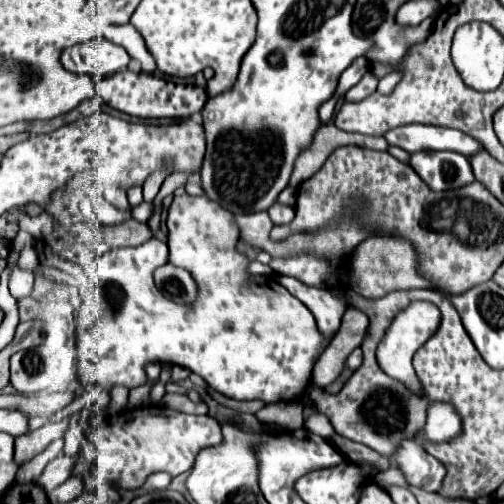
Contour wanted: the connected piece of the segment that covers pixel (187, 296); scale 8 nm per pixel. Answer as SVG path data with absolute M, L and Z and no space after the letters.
M165 263L163 267L155 269L153 279L155 279L155 285L159 287L159 291L167 299L171 299L175 303L193 303L195 301L197 287L195 287L193 277L185 269Z

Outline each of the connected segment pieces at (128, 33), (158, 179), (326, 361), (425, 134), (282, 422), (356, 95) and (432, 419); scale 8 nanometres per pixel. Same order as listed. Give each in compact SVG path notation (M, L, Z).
M127 23L127 25L111 25L111 27L105 31L105 39L113 41L113 43L117 43L117 45L121 45L121 47L125 47L127 53L129 53L133 59L141 61L143 71L153 73L153 71L157 69L157 67L155 67L155 61L151 59L151 53L149 53L147 47L145 47L143 37L141 37L139 31L135 31L129 23Z
M151 175L151 179L147 179L147 183L143 183L143 197L145 197L145 203L151 203L151 201L155 199L155 195L159 193L163 181L165 181L163 175Z
M353 307L346 309L337 337L331 341L331 345L325 349L325 353L315 363L313 383L317 387L327 387L341 375L341 371L345 369L347 357L351 355L353 349L361 345L368 326L369 318L365 313Z
M403 125L387 131L389 145L397 145L409 153L417 151L455 151L465 157L473 157L483 149L479 141L459 129L435 127L435 125Z
M273 403L273 405L265 405L257 417L263 423L275 423L279 427L283 427L285 431L293 431L293 429L301 429L305 419L303 419L303 407L299 403Z
M367 71L367 73L361 77L361 81L345 93L345 99L347 99L347 101L359 101L359 99L365 99L365 97L367 97L369 93L373 93L375 89L377 89L377 77L375 77L371 71Z
M449 403L431 405L427 411L425 439L429 441L449 441L461 431L461 419Z

